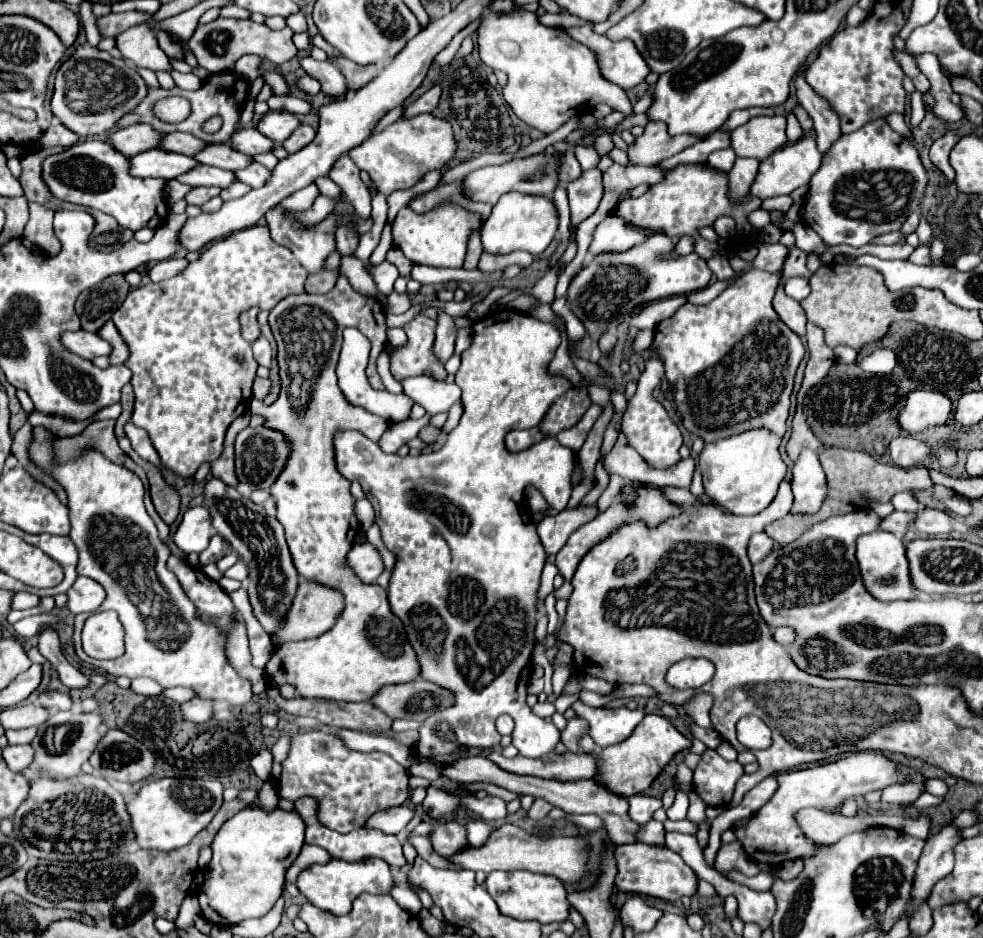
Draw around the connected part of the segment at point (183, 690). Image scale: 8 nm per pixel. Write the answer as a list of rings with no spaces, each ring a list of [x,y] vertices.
[[[174,687],[174,689],[166,689],[164,695],[178,701],[178,703],[184,703],[184,701],[190,701],[192,697],[196,697],[196,691],[188,689],[188,687]]]

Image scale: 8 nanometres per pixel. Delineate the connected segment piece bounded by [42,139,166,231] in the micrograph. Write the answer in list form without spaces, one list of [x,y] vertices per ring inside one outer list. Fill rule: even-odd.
[[[90,139],[64,149],[58,155],[50,155],[44,161],[42,177],[50,191],[64,201],[100,209],[118,219],[122,227],[138,231],[142,227],[156,229],[164,223],[164,179],[140,179],[130,175],[130,157],[116,151],[106,141]]]

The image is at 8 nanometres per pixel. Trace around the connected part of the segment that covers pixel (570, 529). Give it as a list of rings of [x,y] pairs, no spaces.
[[[578,505],[574,509],[564,509],[552,517],[546,517],[538,523],[538,535],[548,555],[556,555],[564,543],[568,541],[570,533],[574,533],[580,525],[592,521],[598,515],[596,505]]]

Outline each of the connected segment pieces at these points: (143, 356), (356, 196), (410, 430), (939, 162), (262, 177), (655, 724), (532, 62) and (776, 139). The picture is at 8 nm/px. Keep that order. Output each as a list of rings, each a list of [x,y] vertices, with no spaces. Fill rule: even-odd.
[[[248,227],[248,229],[242,229],[242,231],[236,231],[232,235],[228,235],[226,239],[222,241],[216,241],[208,251],[202,253],[202,257],[194,263],[190,263],[184,273],[180,273],[178,277],[174,279],[166,279],[162,283],[150,283],[150,285],[142,285],[134,291],[128,293],[126,301],[120,305],[120,309],[116,309],[116,313],[112,315],[112,321],[114,325],[118,327],[120,335],[124,337],[126,345],[130,347],[130,357],[126,361],[126,367],[134,373],[132,375],[132,387],[134,387],[134,393],[136,393],[136,403],[134,403],[134,415],[132,415],[132,421],[138,425],[138,427],[144,427],[152,439],[152,445],[154,449],[158,451],[162,463],[182,475],[182,477],[190,477],[198,471],[198,467],[202,463],[212,463],[214,459],[220,457],[222,453],[222,443],[224,443],[224,435],[226,435],[226,429],[228,425],[246,413],[246,401],[248,401],[248,393],[252,393],[252,381],[256,377],[256,371],[258,364],[254,361],[252,345],[248,341],[244,341],[240,337],[240,323],[238,323],[238,317],[244,309],[250,309],[250,307],[257,306],[260,310],[270,311],[274,308],[280,299],[284,299],[286,295],[290,293],[302,293],[304,291],[304,281],[308,277],[308,271],[304,267],[300,267],[300,263],[296,261],[296,257],[292,255],[292,251],[288,251],[286,247],[274,243],[270,239],[270,233],[268,233],[268,227]]]
[[[348,155],[340,157],[340,161],[336,161],[336,165],[332,167],[330,179],[342,187],[344,197],[352,203],[356,215],[360,219],[368,219],[372,197],[368,193],[368,187],[360,179],[360,169],[356,167],[356,163]]]
[[[425,414],[422,419],[418,421],[412,421],[412,419],[406,419],[404,423],[392,423],[386,433],[380,437],[378,445],[384,453],[396,453],[408,439],[414,439],[418,435],[418,431],[430,421],[431,417]]]
[[[944,133],[930,147],[932,163],[946,175],[948,181],[954,181],[954,173],[952,173],[952,167],[950,167],[950,161],[948,161],[948,153],[952,151],[952,145],[954,145],[956,137],[958,137],[956,133]]]
[[[254,161],[248,169],[236,171],[236,177],[238,177],[238,181],[250,185],[252,189],[258,189],[258,187],[266,185],[266,181],[270,179],[270,171],[264,165],[260,165],[260,163]]]
[[[660,713],[646,715],[644,721],[640,721],[640,725],[634,729],[632,737],[628,737],[628,741],[616,743],[598,753],[600,777],[596,777],[596,781],[604,781],[608,789],[612,789],[614,793],[624,793],[624,797],[638,795],[650,787],[650,783],[660,775],[660,771],[670,763],[670,759],[676,753],[690,747],[692,747],[692,741],[686,739],[664,715]]]
[[[494,1],[492,9],[482,15],[482,27],[478,29],[478,51],[488,67],[504,71],[508,75],[504,99],[524,123],[542,133],[552,133],[558,127],[562,127],[568,119],[580,115],[582,107],[590,107],[590,103],[608,103],[612,109],[622,111],[624,115],[632,115],[632,103],[628,95],[616,83],[604,81],[604,77],[600,77],[596,55],[588,51],[586,45],[564,35],[558,29],[540,25],[536,13],[522,11],[522,19],[510,19],[512,11],[514,11],[512,1]]]
[[[752,117],[732,131],[732,149],[738,157],[763,161],[787,143],[786,117]]]

